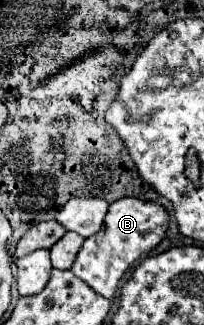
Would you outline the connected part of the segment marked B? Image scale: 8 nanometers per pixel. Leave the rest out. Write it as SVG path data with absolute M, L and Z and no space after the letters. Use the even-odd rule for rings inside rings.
M125 197L121 201L115 201L109 205L109 213L103 221L101 231L83 241L83 247L77 253L77 259L71 271L79 279L83 279L95 293L107 299L113 299L117 283L121 281L121 275L143 253L149 253L163 239L167 223L169 223L167 211L159 203L143 201L135 197Z

